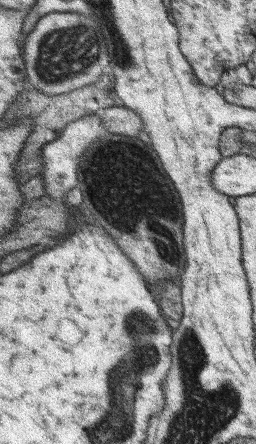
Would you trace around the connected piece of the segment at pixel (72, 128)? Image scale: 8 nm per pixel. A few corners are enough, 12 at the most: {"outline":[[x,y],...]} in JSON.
{"outline":[[98,113],[43,147],[45,193],[63,204],[78,187],[80,156],[110,132]]}

